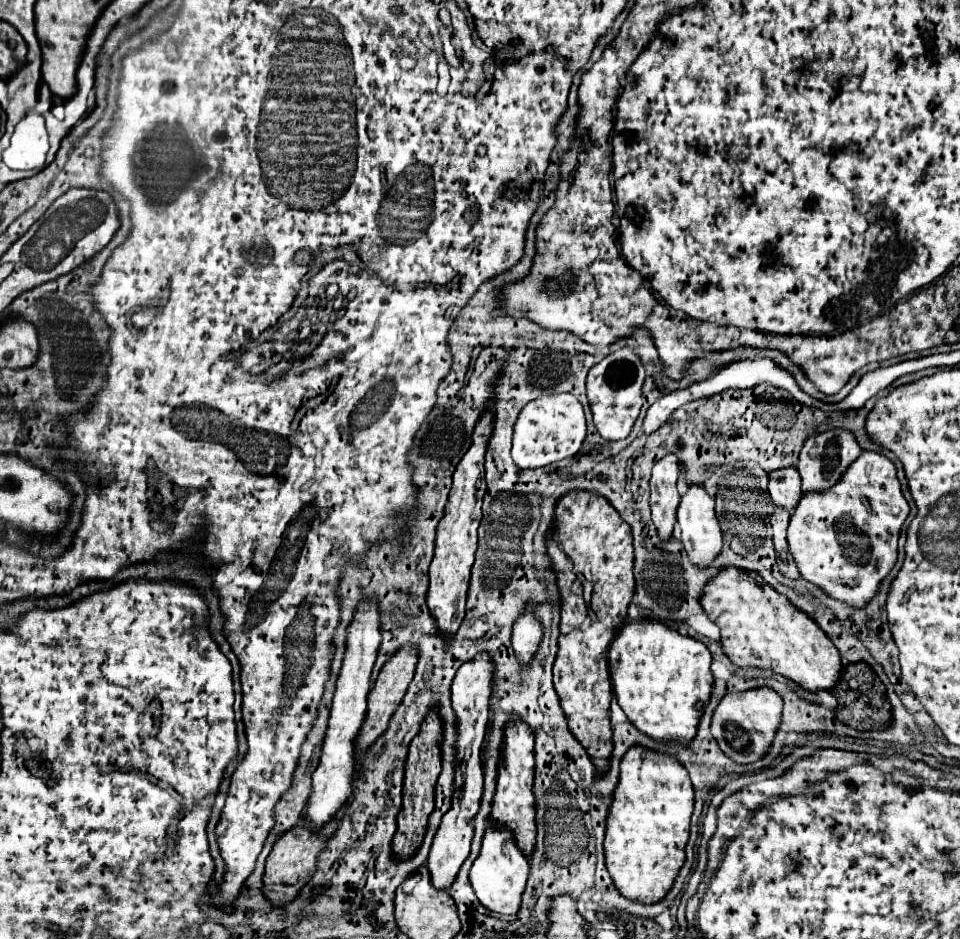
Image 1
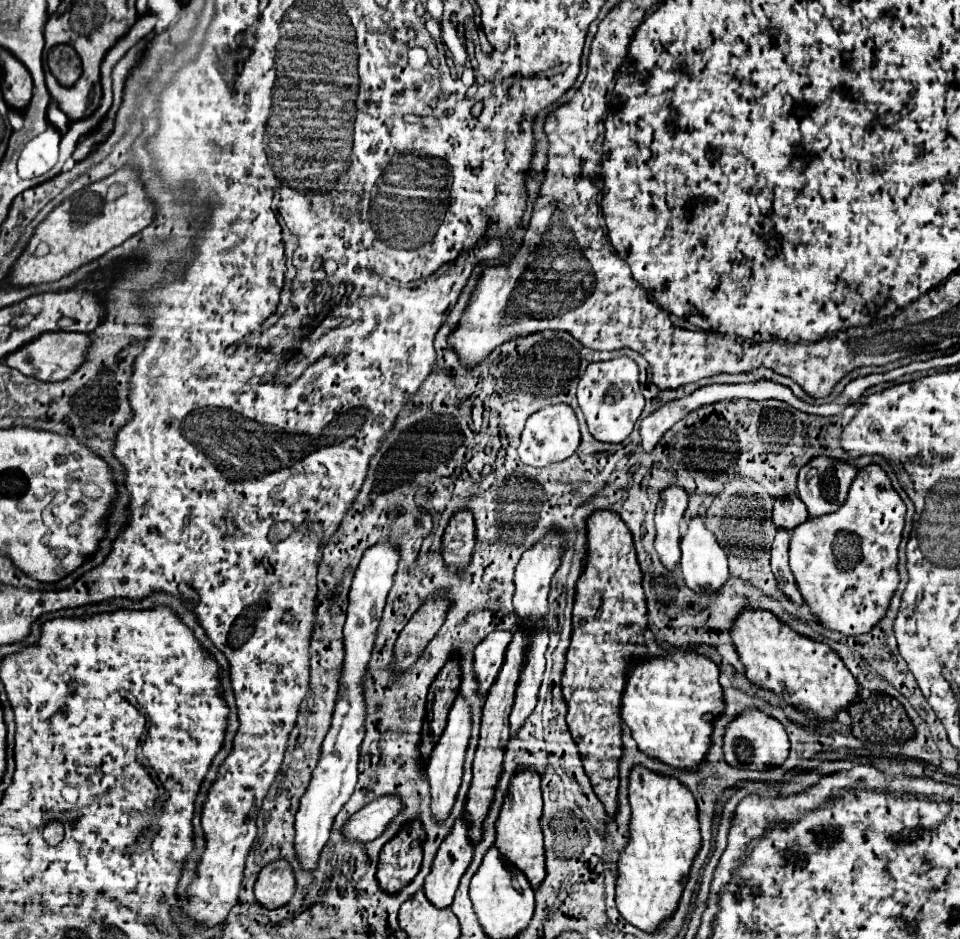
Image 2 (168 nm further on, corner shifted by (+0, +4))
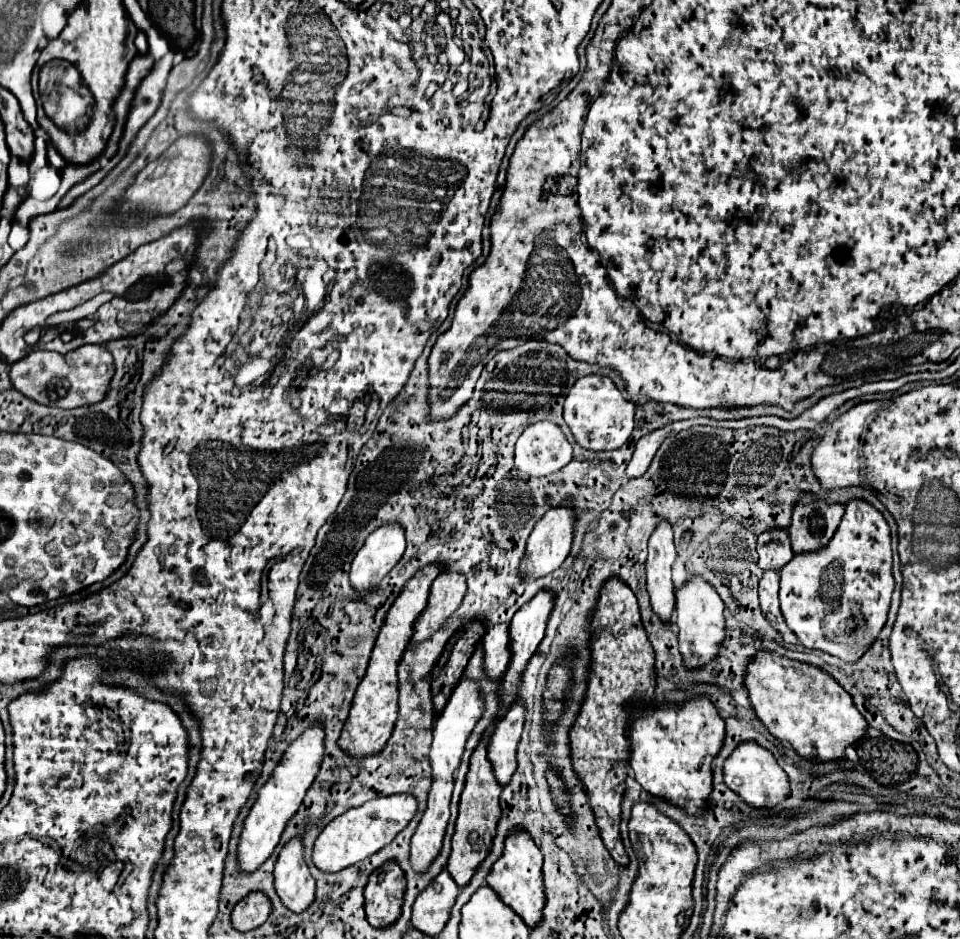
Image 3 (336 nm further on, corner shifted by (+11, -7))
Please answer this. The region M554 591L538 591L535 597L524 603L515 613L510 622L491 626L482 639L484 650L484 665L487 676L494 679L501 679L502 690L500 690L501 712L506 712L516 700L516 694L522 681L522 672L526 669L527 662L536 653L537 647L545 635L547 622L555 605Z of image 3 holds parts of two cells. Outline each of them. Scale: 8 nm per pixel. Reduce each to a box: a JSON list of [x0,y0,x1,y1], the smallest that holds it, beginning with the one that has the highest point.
[[500,591,555,712],[481,622,512,680]]

